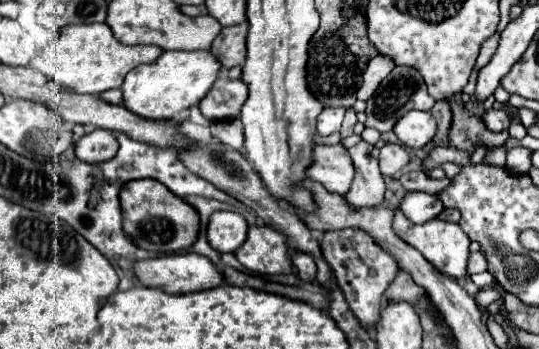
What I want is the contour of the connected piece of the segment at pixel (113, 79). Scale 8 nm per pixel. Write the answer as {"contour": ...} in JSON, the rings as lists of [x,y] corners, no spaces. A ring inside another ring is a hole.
{"contour":[[[68,24],[60,30],[58,38],[52,40],[44,52],[30,62],[30,66],[80,94],[102,94],[106,90],[120,88],[122,80],[132,68],[154,62],[160,54],[162,48],[156,45],[128,46],[118,42],[108,24]]]}

